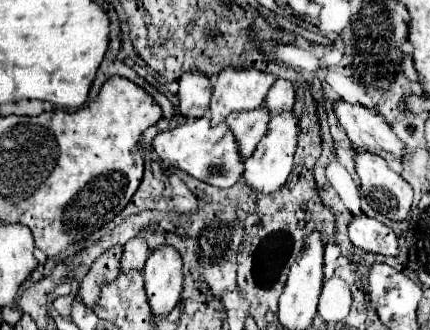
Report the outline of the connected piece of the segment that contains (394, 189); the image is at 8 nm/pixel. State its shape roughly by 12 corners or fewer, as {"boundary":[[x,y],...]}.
{"boundary":[[357,151],[367,203],[405,221],[411,185],[385,159]]}

